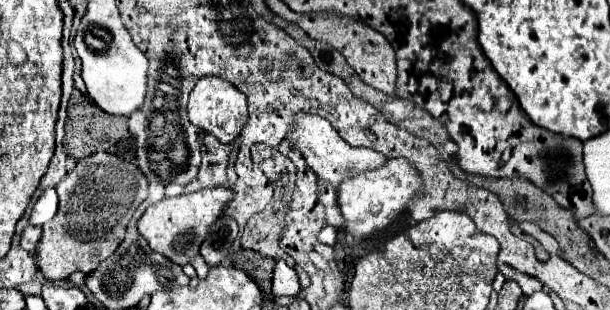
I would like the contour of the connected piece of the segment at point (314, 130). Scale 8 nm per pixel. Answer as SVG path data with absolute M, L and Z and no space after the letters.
M297 114L295 116L295 128L291 130L289 138L295 142L295 148L303 154L307 166L325 182L333 184L335 188L349 176L349 174L359 174L365 170L375 170L379 166L383 166L389 158L377 150L371 148L353 148L349 146L339 134L337 130L321 116L313 116L313 114Z

